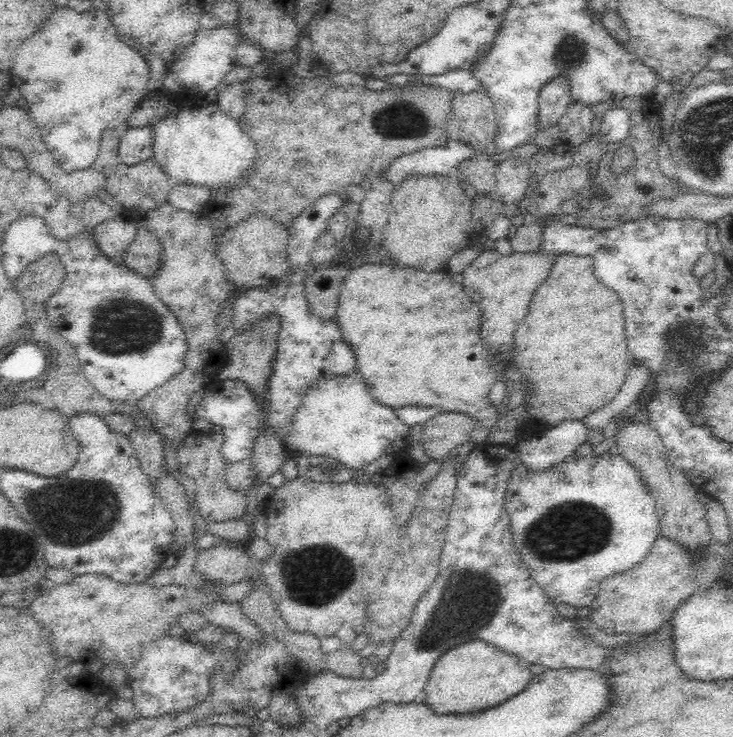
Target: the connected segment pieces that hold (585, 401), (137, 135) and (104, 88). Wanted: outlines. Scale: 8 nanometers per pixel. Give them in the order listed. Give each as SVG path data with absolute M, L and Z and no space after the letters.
M561 253L556 255L554 258L552 269L548 274L548 278L544 280L544 283L534 292L530 310L526 314L526 318L518 324L516 328L516 356L514 356L514 364L520 368L522 376L524 378L530 378L528 382L534 384L534 396L526 396L526 402L530 406L528 414L530 417L527 422L542 424L542 426L553 427L560 424L563 420L582 420L587 414L594 412L604 406L608 405L614 398L622 393L621 386L624 384L625 378L627 377L628 371L634 367L635 362L633 356L629 353L627 346L626 328L625 328L625 316L622 316L624 312L622 301L618 294L614 290L606 287L604 283L600 282L595 276L594 271L594 259L590 256L578 256L574 253Z
M129 127L121 136L118 160L125 165L134 165L153 156L153 127Z
M93 6L90 10L83 13L70 10L70 8L60 8L60 10L56 10L56 12L48 18L48 22L46 22L34 36L30 36L26 42L22 42L22 44L18 46L18 50L16 50L16 64L14 64L14 68L12 68L12 84L14 84L14 80L16 80L16 86L18 86L18 90L22 92L22 98L26 100L28 114L36 123L38 129L40 129L40 135L42 135L42 140L46 148L51 152L52 158L62 167L62 170L67 173L90 168L96 160L98 160L101 138L103 137L104 131L115 129L117 126L122 126L122 124L128 124L134 108L142 102L146 93L152 88L148 78L149 67L146 60L142 57L142 53L136 52L136 50L124 45L118 39L116 29L112 26L108 15L104 11L95 9Z

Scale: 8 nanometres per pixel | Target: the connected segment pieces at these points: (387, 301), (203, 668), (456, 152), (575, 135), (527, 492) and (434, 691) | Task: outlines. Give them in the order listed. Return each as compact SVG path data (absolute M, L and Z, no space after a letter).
M385 263L362 264L362 266L358 266L358 268L350 271L348 278L345 278L340 292L337 313L332 322L340 326L340 332L344 334L346 342L352 346L352 352L356 354L356 360L358 360L358 372L364 374L364 378L368 382L369 393L378 402L382 402L382 404L390 406L392 409L403 408L404 406L438 406L438 408L444 408L444 410L441 410L442 412L456 412L470 415L475 420L475 429L471 432L471 441L476 444L481 444L488 443L488 439L492 436L494 424L500 418L498 408L492 406L486 400L488 398L488 392L490 392L490 386L498 380L498 374L500 372L490 364L489 348L484 348L485 344L480 340L480 330L482 330L482 325L480 324L481 309L480 303L472 302L463 284L458 284L447 269L424 272L422 269L412 267L398 268L394 264L390 266L386 266Z
M177 633L159 638L143 648L138 662L127 671L127 683L134 692L134 714L150 718L184 710L202 702L210 694L210 672L221 668L230 674L236 668L234 651L210 651L208 646L186 641L186 634Z
M449 139L443 147L423 148L395 158L384 175L388 183L396 187L412 174L447 175L451 168L471 156L474 156L472 147Z
M584 101L572 102L559 120L559 138L572 145L588 141L593 120L592 105Z
M574 452L566 461L544 472L528 471L524 465L516 465L511 470L505 499L516 550L531 571L532 578L556 605L590 606L600 585L610 576L622 574L640 564L660 536L655 495L648 490L640 471L620 454L580 457Z
M474 640L440 656L424 687L422 701L432 706L438 714L478 712L520 694L532 679L532 671L522 659L496 650L487 642Z

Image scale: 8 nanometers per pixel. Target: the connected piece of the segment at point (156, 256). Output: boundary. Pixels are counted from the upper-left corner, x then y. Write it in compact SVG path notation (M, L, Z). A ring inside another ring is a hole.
M140 228L134 240L126 247L119 258L112 258L112 263L125 266L135 274L145 277L154 276L161 268L160 242L158 237L146 228Z

